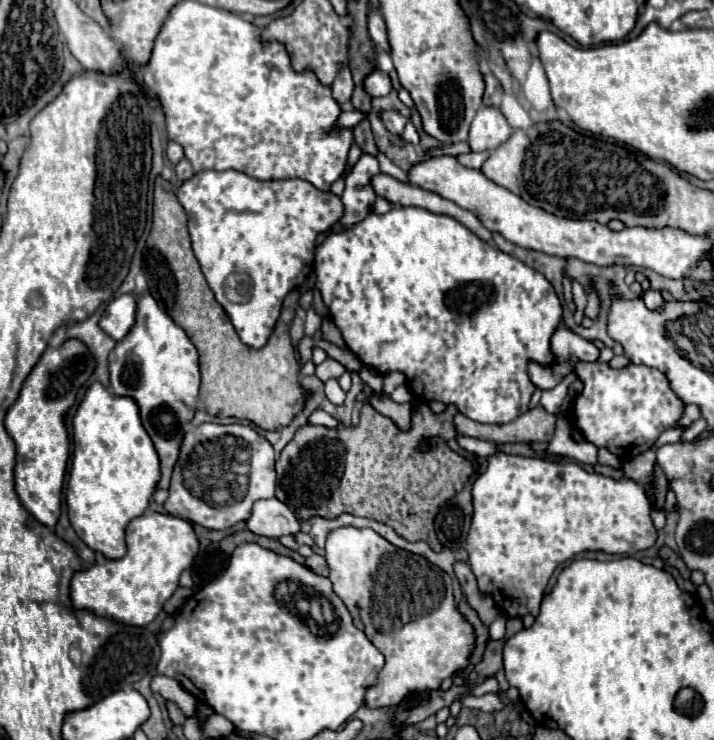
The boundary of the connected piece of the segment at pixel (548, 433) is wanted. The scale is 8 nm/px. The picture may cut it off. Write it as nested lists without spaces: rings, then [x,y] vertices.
[[[542,407],[528,409],[518,419],[504,425],[484,425],[466,419],[466,415],[456,413],[454,425],[458,433],[492,441],[492,443],[532,443],[532,441],[550,441],[556,427],[556,415],[546,413]]]

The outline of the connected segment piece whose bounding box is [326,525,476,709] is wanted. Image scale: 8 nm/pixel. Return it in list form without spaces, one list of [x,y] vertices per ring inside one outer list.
[[[344,525],[326,535],[326,561],[330,567],[330,581],[338,597],[352,613],[354,625],[384,653],[386,665],[378,675],[378,683],[366,691],[366,707],[392,707],[398,705],[408,693],[422,689],[438,689],[440,681],[462,671],[470,663],[476,643],[472,623],[458,611],[452,595],[452,581],[448,575],[410,551],[400,551],[376,531],[368,527]]]

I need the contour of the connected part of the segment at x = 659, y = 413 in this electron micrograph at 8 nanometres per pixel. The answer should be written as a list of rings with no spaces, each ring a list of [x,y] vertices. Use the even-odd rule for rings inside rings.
[[[576,363],[576,373],[584,381],[584,389],[574,401],[574,427],[578,427],[590,443],[596,447],[606,447],[622,461],[648,451],[660,433],[682,417],[684,403],[674,395],[674,391],[668,387],[666,375],[658,369],[646,365],[626,365],[624,369],[612,369],[608,363]]]

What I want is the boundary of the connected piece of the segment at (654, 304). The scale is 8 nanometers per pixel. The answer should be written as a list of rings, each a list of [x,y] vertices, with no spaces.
[[[648,289],[648,291],[644,293],[644,303],[646,303],[646,307],[648,307],[648,309],[658,309],[658,307],[662,307],[664,299],[662,299],[660,291],[654,291],[654,289]]]

